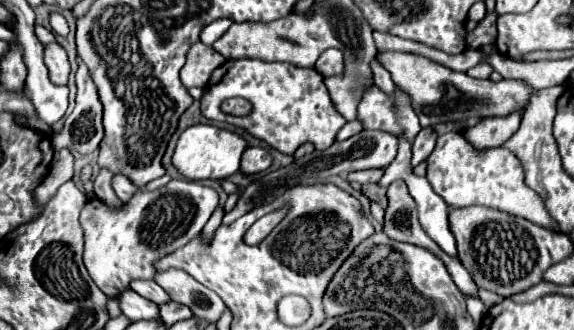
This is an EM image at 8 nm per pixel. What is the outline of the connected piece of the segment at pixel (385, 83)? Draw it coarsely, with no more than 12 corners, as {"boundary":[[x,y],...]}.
{"boundary":[[372,62],[374,82],[388,96],[396,94],[396,84],[390,74]]}

